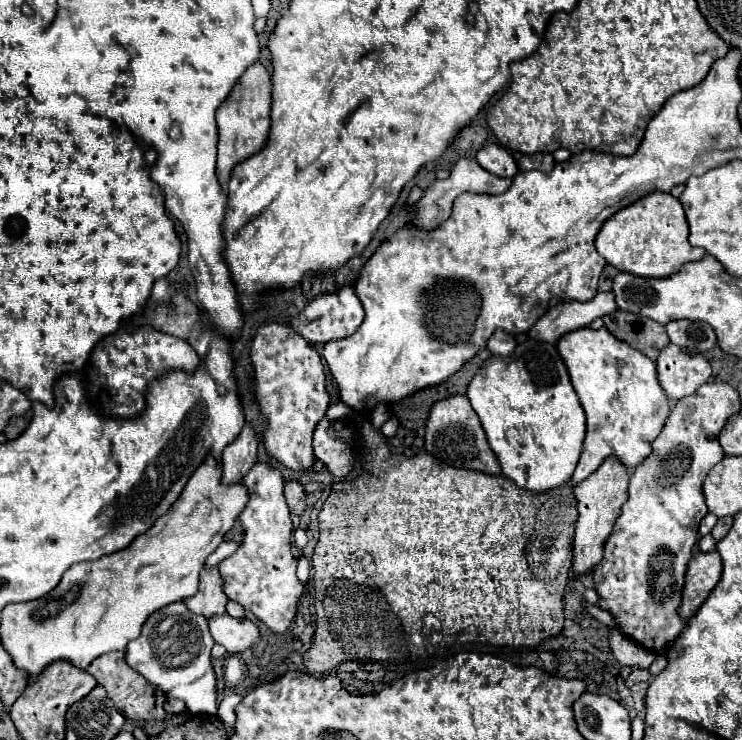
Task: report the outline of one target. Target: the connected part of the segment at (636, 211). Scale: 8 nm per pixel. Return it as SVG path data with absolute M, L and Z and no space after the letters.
M653 192L641 202L613 214L599 230L595 246L597 252L621 272L629 272L643 278L669 278L685 262L695 262L705 256L703 248L695 248L687 240L687 220L681 202L669 192Z

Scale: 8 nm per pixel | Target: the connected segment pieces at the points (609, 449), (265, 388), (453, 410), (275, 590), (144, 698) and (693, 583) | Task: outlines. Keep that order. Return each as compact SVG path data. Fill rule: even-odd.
M605 326L599 330L593 328L579 328L575 332L567 332L557 340L557 350L567 366L567 372L571 376L571 384L579 396L579 402L587 414L587 438L585 446L579 458L579 464L571 476L573 484L579 484L585 480L591 472L603 464L603 458L609 454L615 454L627 468L639 466L649 454L651 454L651 442L661 434L665 420L669 416L669 404L667 404L667 394L661 390L657 372L655 372L655 362L649 360L645 354L639 350L633 350L619 338L615 338Z
M263 324L251 344L251 362L255 368L257 400L261 406L261 414L267 418L263 438L269 456L293 470L313 466L313 428L323 418L329 406L321 356L311 342L295 334L289 326Z
M457 394L453 398L445 398L443 402L433 404L427 428L425 428L425 448L429 454L433 454L437 460L455 466L455 468L469 468L485 474L501 474L499 460L495 452L487 446L485 432L481 428L481 422L471 408L467 396Z
M257 462L257 466L245 474L243 484L251 494L245 510L239 516L245 528L245 540L233 556L219 564L225 580L225 594L239 602L245 610L253 612L273 632L285 632L297 614L303 584L295 576L297 558L291 552L293 522L283 496L283 474L279 468L267 462Z
M109 652L109 654L103 654L103 656L95 658L89 664L87 672L91 676L95 676L99 686L103 686L107 690L107 696L115 702L117 710L121 710L121 714L125 714L125 718L129 718L129 720L163 720L165 718L163 702L155 700L157 686L147 682L135 670L131 670L129 664L125 662L125 654L123 652Z
M717 550L713 552L697 552L689 560L689 568L685 574L683 602L679 606L679 614L683 620L689 620L699 606L707 600L711 590L717 586L721 576L721 556Z

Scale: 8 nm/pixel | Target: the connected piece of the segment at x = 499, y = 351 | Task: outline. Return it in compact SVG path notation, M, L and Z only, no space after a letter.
M503 330L493 332L493 336L487 342L487 348L495 356L509 356L515 350L515 336L507 334Z

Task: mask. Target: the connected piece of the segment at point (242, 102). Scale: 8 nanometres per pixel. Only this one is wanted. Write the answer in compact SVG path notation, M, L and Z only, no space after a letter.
M255 62L253 66L249 66L245 70L245 74L241 76L241 80L235 84L233 92L229 94L227 102L221 104L221 108L217 110L217 126L219 126L219 156L217 156L217 180L221 182L221 188L227 188L227 182L231 180L233 168L241 162L247 160L249 156L261 152L261 148L265 146L267 138L269 138L269 126L271 126L271 76L269 72L263 68L261 62Z

